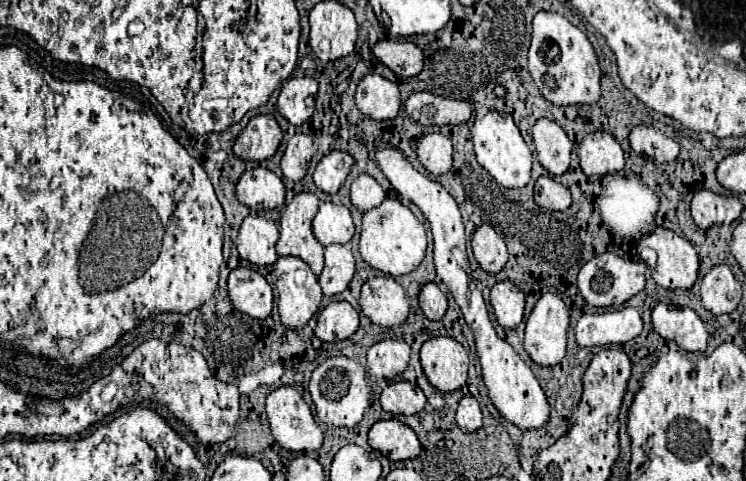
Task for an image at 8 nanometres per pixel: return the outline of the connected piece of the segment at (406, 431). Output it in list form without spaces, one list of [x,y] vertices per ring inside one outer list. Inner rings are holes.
[[[395,419],[377,421],[369,431],[369,445],[391,461],[415,459],[421,453],[421,443],[415,431]]]

